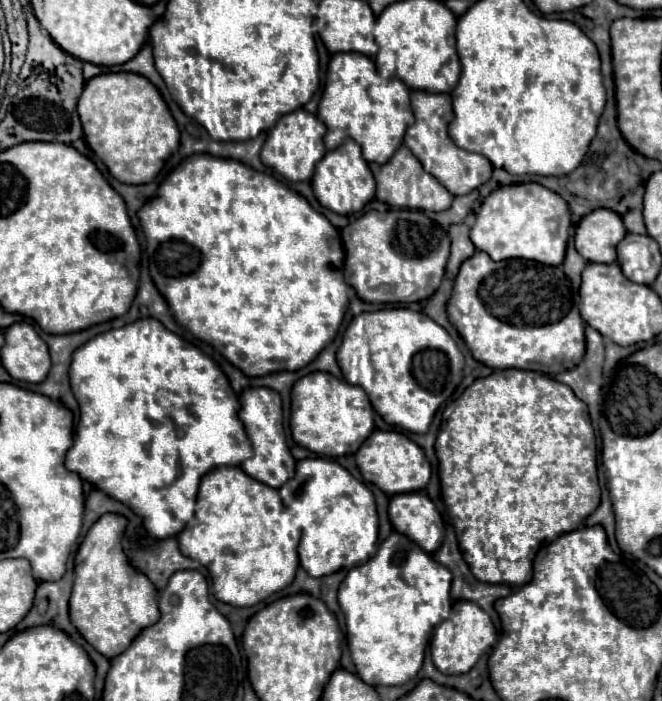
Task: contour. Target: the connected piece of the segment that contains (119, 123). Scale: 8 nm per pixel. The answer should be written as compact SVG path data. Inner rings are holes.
M102 73L88 81L78 101L78 115L84 129L84 139L98 159L108 167L110 175L120 183L144 185L150 183L164 167L166 159L178 151L180 133L174 117L170 115L160 91L138 73Z

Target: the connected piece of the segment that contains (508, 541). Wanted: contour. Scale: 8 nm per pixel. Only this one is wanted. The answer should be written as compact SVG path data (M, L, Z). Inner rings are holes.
M504 369L504 371L494 371L488 377L476 379L470 387L459 398L452 401L446 407L446 414L450 417L446 419L444 429L436 437L436 457L440 461L440 481L442 481L442 497L448 507L458 547L464 557L464 561L470 565L470 571L478 581L484 583L506 583L506 585L526 585L532 577L532 559L538 553L538 549L544 543L554 541L562 533L570 533L578 529L584 519L594 513L594 509L600 503L600 485L598 485L598 473L596 466L596 435L590 425L586 405L580 401L574 391L560 383L554 381L552 377L536 371L522 371L522 369Z

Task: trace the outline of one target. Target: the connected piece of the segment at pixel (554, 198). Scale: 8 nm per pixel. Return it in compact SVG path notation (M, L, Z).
M520 183L498 187L482 201L470 239L474 247L488 253L492 261L530 259L544 265L560 265L564 261L570 227L568 205L558 193L538 183Z

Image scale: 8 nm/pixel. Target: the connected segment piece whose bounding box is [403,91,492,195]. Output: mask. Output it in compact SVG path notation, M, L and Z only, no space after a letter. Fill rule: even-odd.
M411 91L410 104L415 121L406 131L403 143L418 157L424 171L436 177L452 195L468 195L492 177L492 165L484 155L464 151L456 147L454 141L448 137L448 125L454 119L452 99L448 93Z

